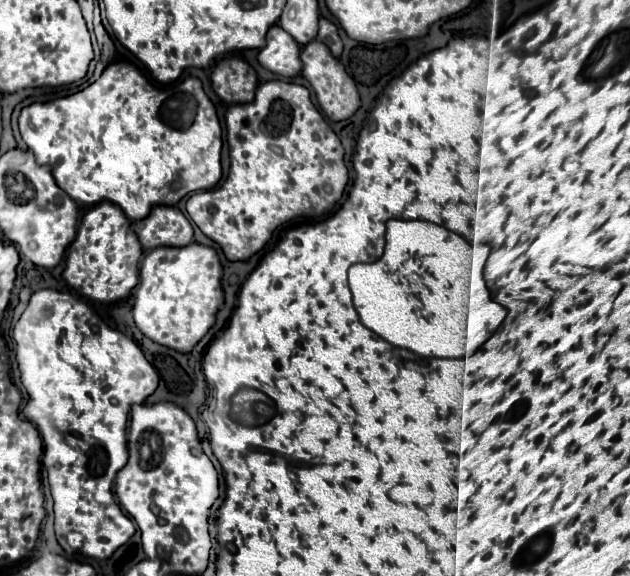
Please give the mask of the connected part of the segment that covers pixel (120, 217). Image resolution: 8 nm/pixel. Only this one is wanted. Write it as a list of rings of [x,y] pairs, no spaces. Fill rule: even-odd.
[[[110,202],[94,204],[82,218],[78,234],[66,254],[66,282],[82,296],[98,302],[116,302],[126,298],[138,284],[138,262],[142,246],[126,214]]]

